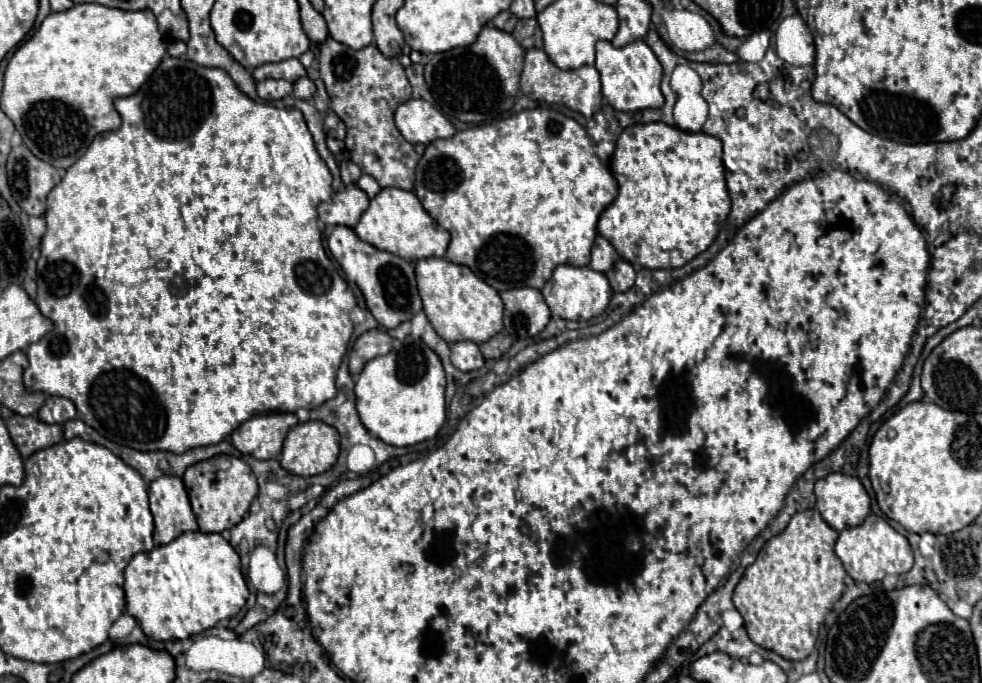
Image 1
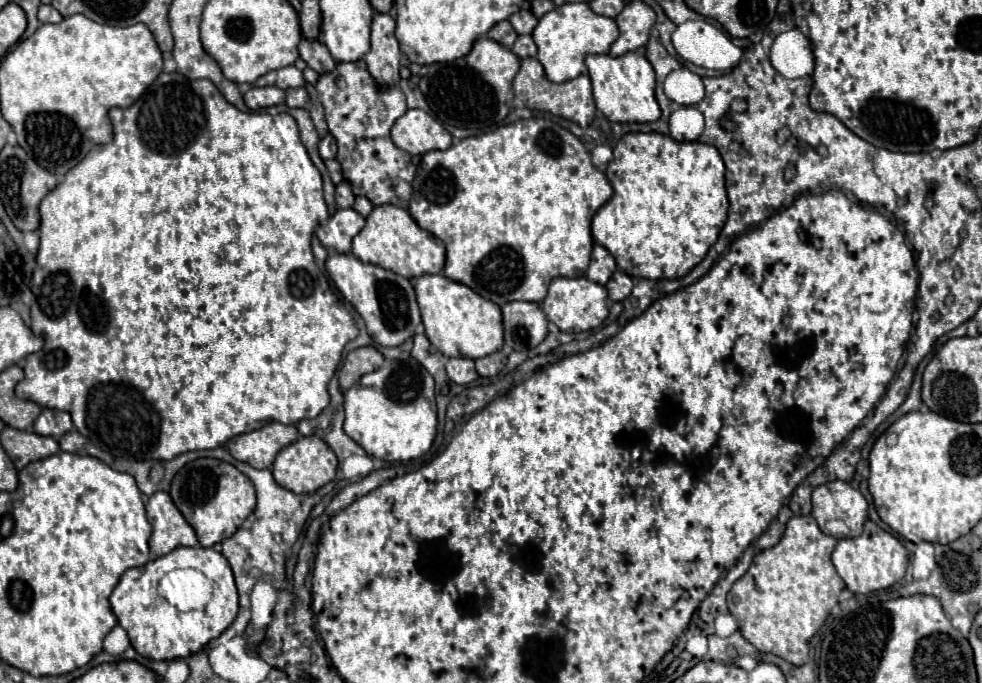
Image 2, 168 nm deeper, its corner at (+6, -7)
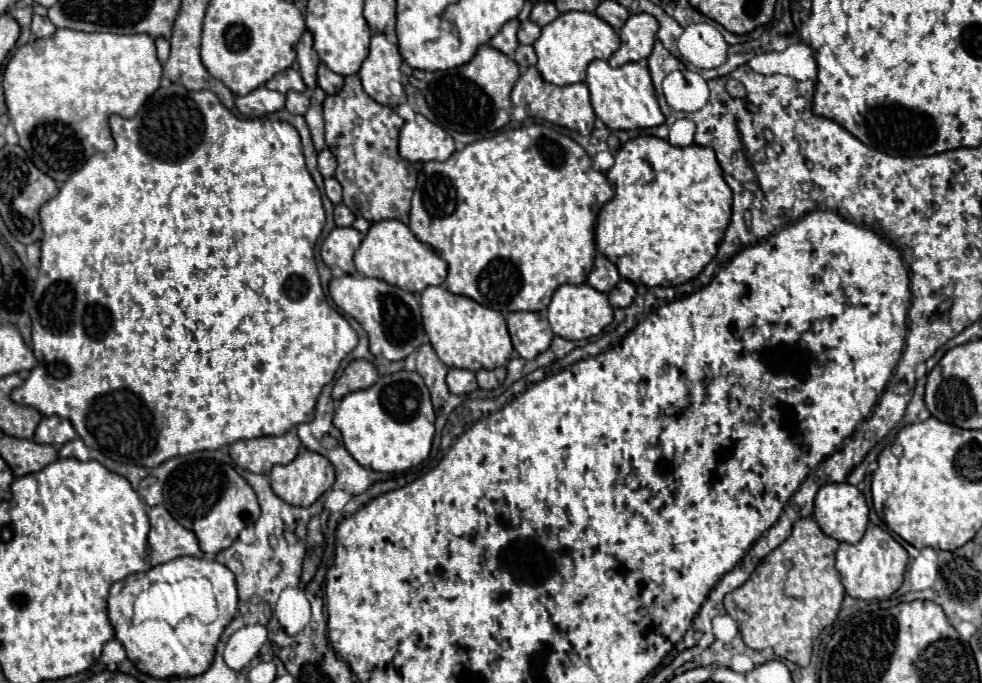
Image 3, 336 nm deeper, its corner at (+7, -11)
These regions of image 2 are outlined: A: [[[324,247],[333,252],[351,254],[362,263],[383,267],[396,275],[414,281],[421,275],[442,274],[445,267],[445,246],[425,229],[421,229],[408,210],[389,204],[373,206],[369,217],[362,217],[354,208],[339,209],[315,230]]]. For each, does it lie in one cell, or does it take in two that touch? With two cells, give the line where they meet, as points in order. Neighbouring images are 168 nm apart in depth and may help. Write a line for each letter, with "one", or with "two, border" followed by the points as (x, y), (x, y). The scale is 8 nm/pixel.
A: two, border (365, 218), (362, 228), (351, 240), (351, 253)

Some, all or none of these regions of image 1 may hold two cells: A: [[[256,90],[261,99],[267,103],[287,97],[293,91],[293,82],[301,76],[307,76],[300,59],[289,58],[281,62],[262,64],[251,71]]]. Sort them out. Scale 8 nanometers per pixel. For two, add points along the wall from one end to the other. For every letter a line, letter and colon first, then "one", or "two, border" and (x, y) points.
A: two, border (256, 82), (267, 78), (282, 78), (292, 83)

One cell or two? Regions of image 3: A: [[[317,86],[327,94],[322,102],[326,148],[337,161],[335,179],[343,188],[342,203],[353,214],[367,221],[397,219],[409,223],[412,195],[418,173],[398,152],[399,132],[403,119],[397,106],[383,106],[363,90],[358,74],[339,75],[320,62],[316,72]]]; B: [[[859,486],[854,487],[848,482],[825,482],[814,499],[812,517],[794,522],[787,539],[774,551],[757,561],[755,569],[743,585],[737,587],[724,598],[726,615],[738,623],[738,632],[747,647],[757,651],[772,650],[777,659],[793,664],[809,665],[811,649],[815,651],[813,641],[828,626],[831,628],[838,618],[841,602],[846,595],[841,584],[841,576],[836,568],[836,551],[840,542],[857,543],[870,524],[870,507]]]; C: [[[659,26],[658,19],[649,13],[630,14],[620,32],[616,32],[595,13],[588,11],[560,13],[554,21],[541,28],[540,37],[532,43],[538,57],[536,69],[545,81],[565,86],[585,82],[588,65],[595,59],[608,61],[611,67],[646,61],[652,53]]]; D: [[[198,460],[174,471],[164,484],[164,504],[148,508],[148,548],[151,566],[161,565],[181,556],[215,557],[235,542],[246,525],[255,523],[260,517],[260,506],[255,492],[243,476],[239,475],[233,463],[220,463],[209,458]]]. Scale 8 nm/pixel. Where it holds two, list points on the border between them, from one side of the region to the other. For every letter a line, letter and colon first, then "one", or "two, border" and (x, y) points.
A: two, border (344, 76), (338, 91), (327, 95)
B: two, border (813, 515), (818, 526), (826, 534), (839, 542)
C: two, border (618, 32), (619, 45), (608, 60)
D: two, border (164, 504), (163, 506), (166, 510), (194, 534), (198, 546), (204, 555)

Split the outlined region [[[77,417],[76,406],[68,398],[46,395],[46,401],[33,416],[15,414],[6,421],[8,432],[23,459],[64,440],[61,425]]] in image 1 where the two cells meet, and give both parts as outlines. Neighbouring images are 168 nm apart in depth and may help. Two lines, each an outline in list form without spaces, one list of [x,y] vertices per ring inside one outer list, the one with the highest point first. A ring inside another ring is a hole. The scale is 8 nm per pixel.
[[[46,395],[46,401],[38,410],[37,417],[48,424],[63,425],[77,417],[76,406],[68,398]]]
[[[14,413],[5,423],[23,459],[65,439],[61,425],[42,422],[37,415],[20,416]]]

